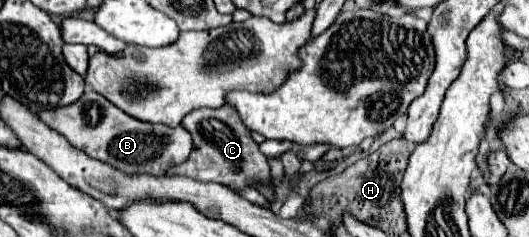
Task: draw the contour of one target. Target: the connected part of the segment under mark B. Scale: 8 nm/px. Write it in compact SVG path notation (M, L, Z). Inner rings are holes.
M87 89L75 105L49 109L37 115L43 123L59 131L67 141L71 141L71 145L79 147L89 157L105 161L125 173L149 173L157 177L165 175L169 167L187 161L193 147L191 135L181 125L171 129L165 125L147 125L143 121L135 121L91 89Z

